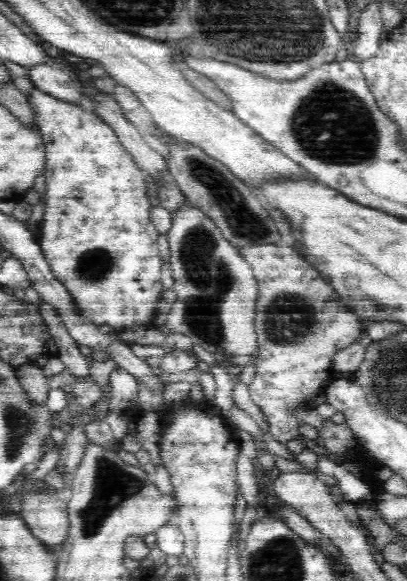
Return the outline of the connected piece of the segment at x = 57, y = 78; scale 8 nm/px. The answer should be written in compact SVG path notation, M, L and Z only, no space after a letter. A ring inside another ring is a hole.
M49 64L34 65L29 71L29 77L38 89L52 94L62 101L73 102L80 106L80 93L76 89L78 81L72 73L61 72Z

